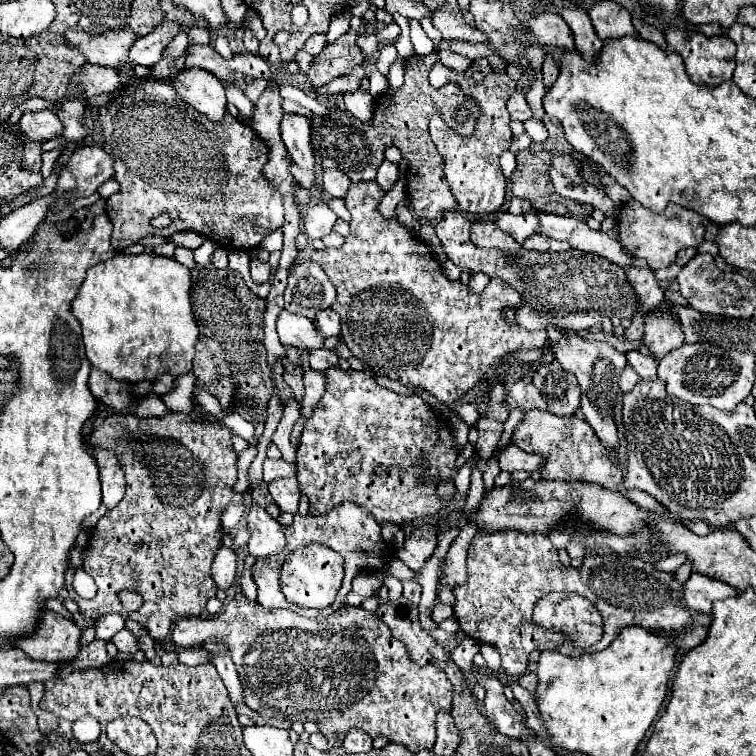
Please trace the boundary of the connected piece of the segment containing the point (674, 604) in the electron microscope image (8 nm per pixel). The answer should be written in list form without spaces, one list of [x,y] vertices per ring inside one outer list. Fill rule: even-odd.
[[[478,530],[468,548],[467,559],[468,582],[462,588],[454,588],[454,596],[456,596],[456,602],[452,604],[454,616],[460,624],[460,630],[466,636],[498,648],[502,656],[502,668],[506,674],[512,674],[512,676],[520,676],[526,670],[528,656],[536,648],[560,650],[562,654],[574,654],[574,656],[582,654],[582,650],[578,650],[564,632],[546,632],[546,628],[538,628],[534,624],[532,620],[534,604],[538,602],[538,598],[546,596],[548,592],[574,592],[574,594],[586,596],[598,608],[598,612],[604,618],[604,634],[602,634],[602,640],[594,646],[594,650],[604,650],[624,626],[642,626],[662,636],[670,636],[670,634],[678,636],[676,644],[680,650],[690,650],[702,644],[708,636],[710,614],[698,614],[694,610],[688,610],[682,604],[682,584],[676,582],[672,574],[654,570],[652,560],[644,556],[618,556],[614,552],[604,556],[596,554],[596,556],[586,556],[584,564],[579,568],[564,568],[558,560],[558,552],[543,534],[524,534],[516,530],[484,534]]]

